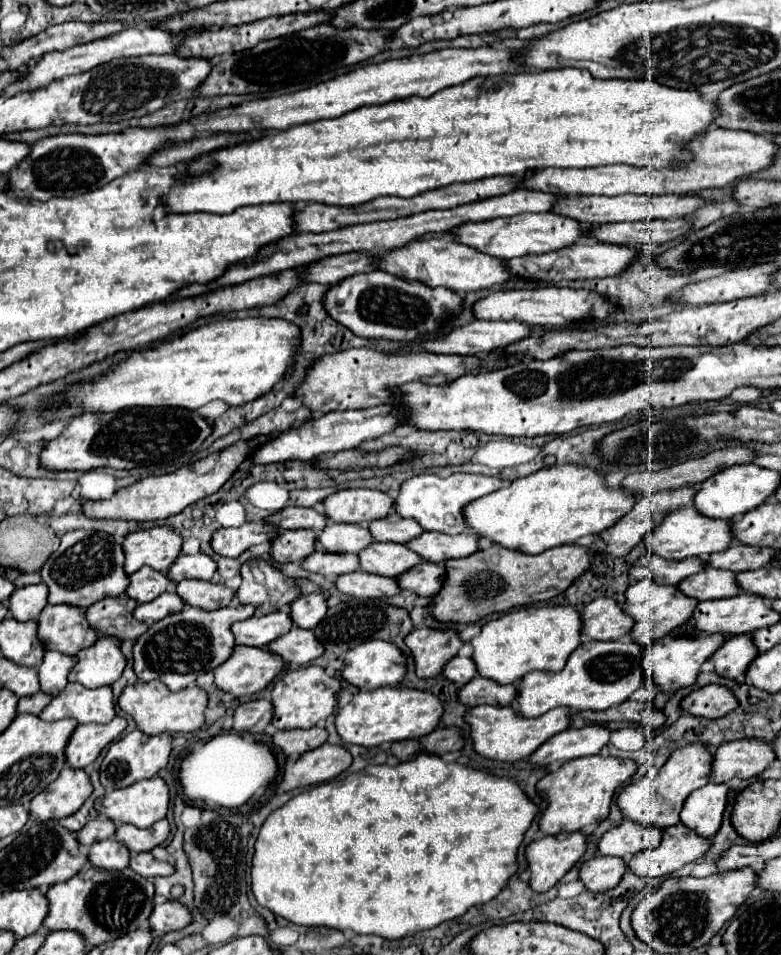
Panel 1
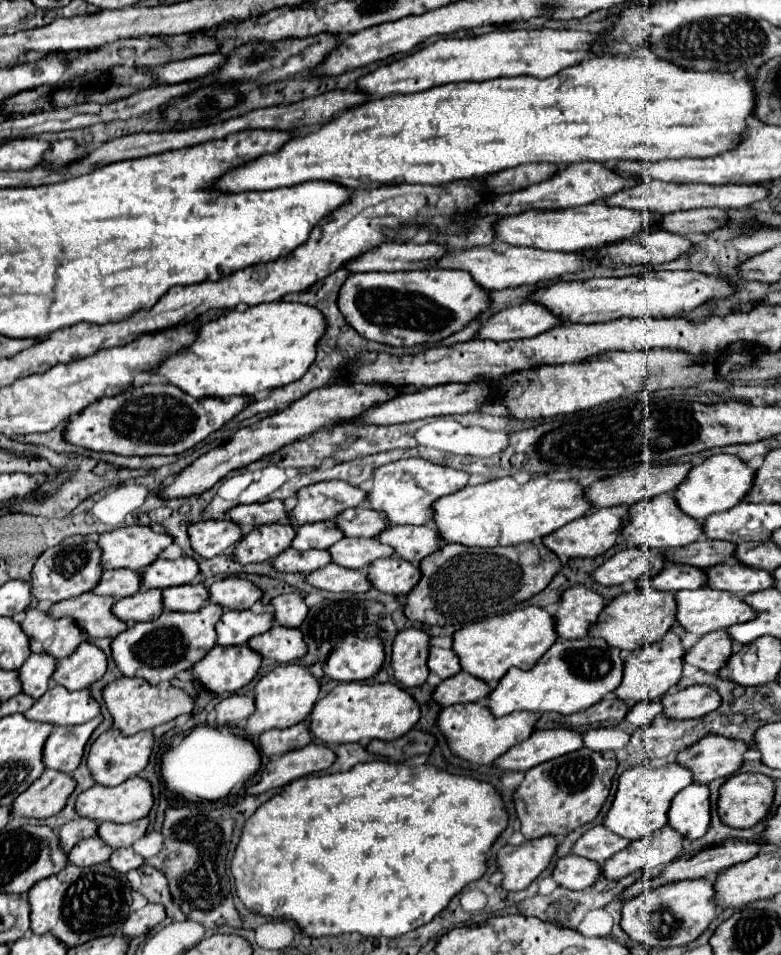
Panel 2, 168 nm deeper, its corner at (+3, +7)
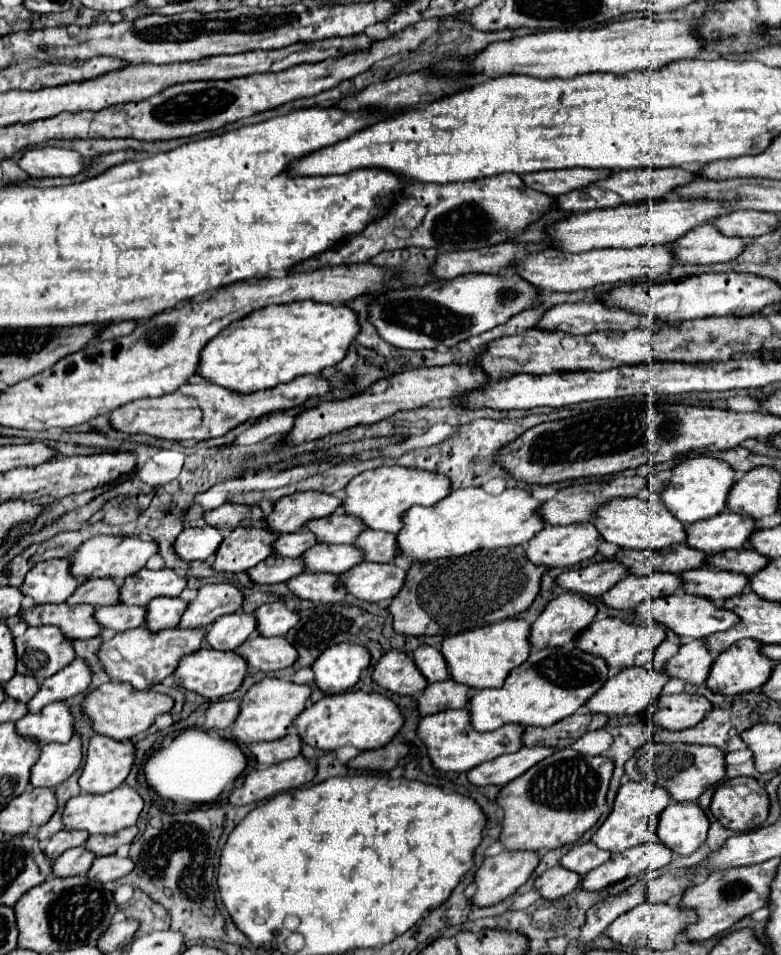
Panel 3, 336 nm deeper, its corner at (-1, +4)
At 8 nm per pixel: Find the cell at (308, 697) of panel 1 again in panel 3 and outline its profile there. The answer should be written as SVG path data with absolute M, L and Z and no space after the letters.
M265 677L263 681L249 687L249 691L241 699L239 715L233 723L233 739L241 743L257 743L257 741L273 741L281 739L293 727L293 719L305 709L305 701L309 699L311 689L307 685L295 685L291 681L279 681Z

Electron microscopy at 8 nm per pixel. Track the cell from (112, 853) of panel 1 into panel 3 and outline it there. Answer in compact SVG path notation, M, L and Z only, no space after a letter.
M73 847L59 855L57 861L53 861L53 875L55 877L75 877L75 875L85 875L93 863L95 855L85 851L83 847Z

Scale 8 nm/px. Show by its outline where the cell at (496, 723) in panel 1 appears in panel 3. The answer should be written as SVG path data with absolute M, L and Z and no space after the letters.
M447 709L429 717L423 717L417 725L417 735L427 747L427 755L435 769L439 771L455 771L455 773L467 773L475 765L483 761L491 761L505 753L515 753L521 747L521 725L505 725L497 731L479 733L469 723L467 709Z

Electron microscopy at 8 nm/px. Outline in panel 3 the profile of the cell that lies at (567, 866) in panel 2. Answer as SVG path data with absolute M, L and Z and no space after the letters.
M557 865L553 869L547 869L541 877L537 877L533 887L543 899L553 901L553 899L559 899L559 897L571 893L579 885L579 881L581 881L581 877L577 873L567 871Z

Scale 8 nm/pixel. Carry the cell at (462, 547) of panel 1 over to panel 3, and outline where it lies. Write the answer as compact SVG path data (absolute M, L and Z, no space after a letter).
M365 529L353 543L363 551L365 561L379 561L379 563L389 563L397 555L397 543L393 533L385 531L373 531Z

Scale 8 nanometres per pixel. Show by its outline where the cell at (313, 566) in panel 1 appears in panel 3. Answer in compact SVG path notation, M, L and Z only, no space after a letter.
M269 555L269 559L261 561L257 567L249 569L247 573L249 573L249 579L257 585L271 585L271 583L283 583L303 573L303 565L299 559Z

